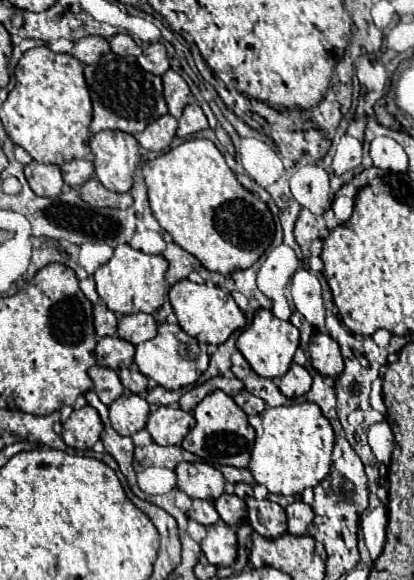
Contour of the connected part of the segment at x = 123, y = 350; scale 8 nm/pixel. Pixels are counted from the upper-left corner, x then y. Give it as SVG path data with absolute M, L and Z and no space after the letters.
M102 337L96 345L96 355L98 355L98 363L102 367L108 367L108 369L124 369L124 367L130 367L132 361L134 361L134 353L136 353L136 347L120 337Z

